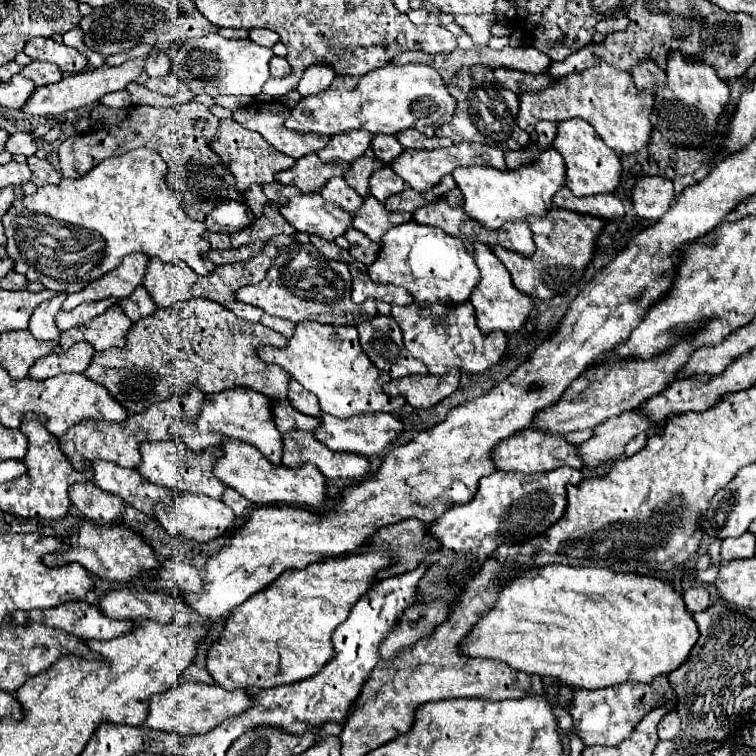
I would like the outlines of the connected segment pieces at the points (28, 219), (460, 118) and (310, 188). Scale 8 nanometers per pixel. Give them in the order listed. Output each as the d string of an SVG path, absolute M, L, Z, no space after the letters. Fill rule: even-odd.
M135 148L135 150L129 150L125 152L123 156L113 156L113 158L107 158L103 160L101 164L97 164L93 170L89 170L85 176L81 178L75 178L75 180L67 180L67 178L61 178L61 182L57 186L45 186L45 188L37 188L35 194L31 196L23 196L23 198L17 198L11 206L11 210L7 210L7 214L3 216L3 226L5 226L5 234L7 234L7 254L9 258L15 262L15 272L27 276L29 280L43 280L47 284L49 290L63 290L67 292L67 286L75 286L75 292L83 290L89 282L101 278L103 274L107 274L109 270L113 270L115 266L121 264L121 260L131 254L131 252L143 252L147 256L157 256L161 258L163 262L185 262L191 270L195 270L199 276L205 276L209 274L215 264L211 264L207 258L201 256L201 252L209 250L209 242L207 238L203 236L205 234L205 224L189 218L185 212L183 212L183 206L179 202L179 198L169 190L167 182L165 182L165 176L167 176L167 166L165 166L165 160L155 152L155 150L149 150L149 148Z
M481 66L461 68L447 82L447 90L455 98L457 108L453 120L439 126L435 130L435 136L447 136L455 144L481 142L487 146L495 146L499 150L523 150L529 144L529 134L525 130L519 130L517 126L517 112L519 112L517 94L511 94L511 90L499 86L499 82L495 82L493 70Z
M307 154L295 162L293 168L287 170L287 180L283 184L293 184L297 186L303 194L313 194L319 192L327 178L337 176L339 168L335 164L325 164L321 160L317 160L315 154Z

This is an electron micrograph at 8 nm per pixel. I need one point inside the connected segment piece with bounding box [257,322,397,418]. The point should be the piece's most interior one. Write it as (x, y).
(327, 360)

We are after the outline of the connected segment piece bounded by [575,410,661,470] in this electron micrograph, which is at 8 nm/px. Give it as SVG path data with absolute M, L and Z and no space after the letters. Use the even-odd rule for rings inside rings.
M639 410L623 412L599 426L593 428L593 436L581 444L575 446L575 452L579 452L583 460L583 468L595 470L601 464L615 462L625 456L625 446L629 440L633 440L641 432L659 432L661 426L657 426L653 420L645 418Z

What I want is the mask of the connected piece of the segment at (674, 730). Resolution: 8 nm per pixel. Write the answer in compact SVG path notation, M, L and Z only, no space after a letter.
M677 712L665 714L665 716L661 718L661 722L659 722L659 728L657 728L661 740L671 740L671 738L675 738L675 734L679 734L679 730L681 730L681 720L679 720Z

